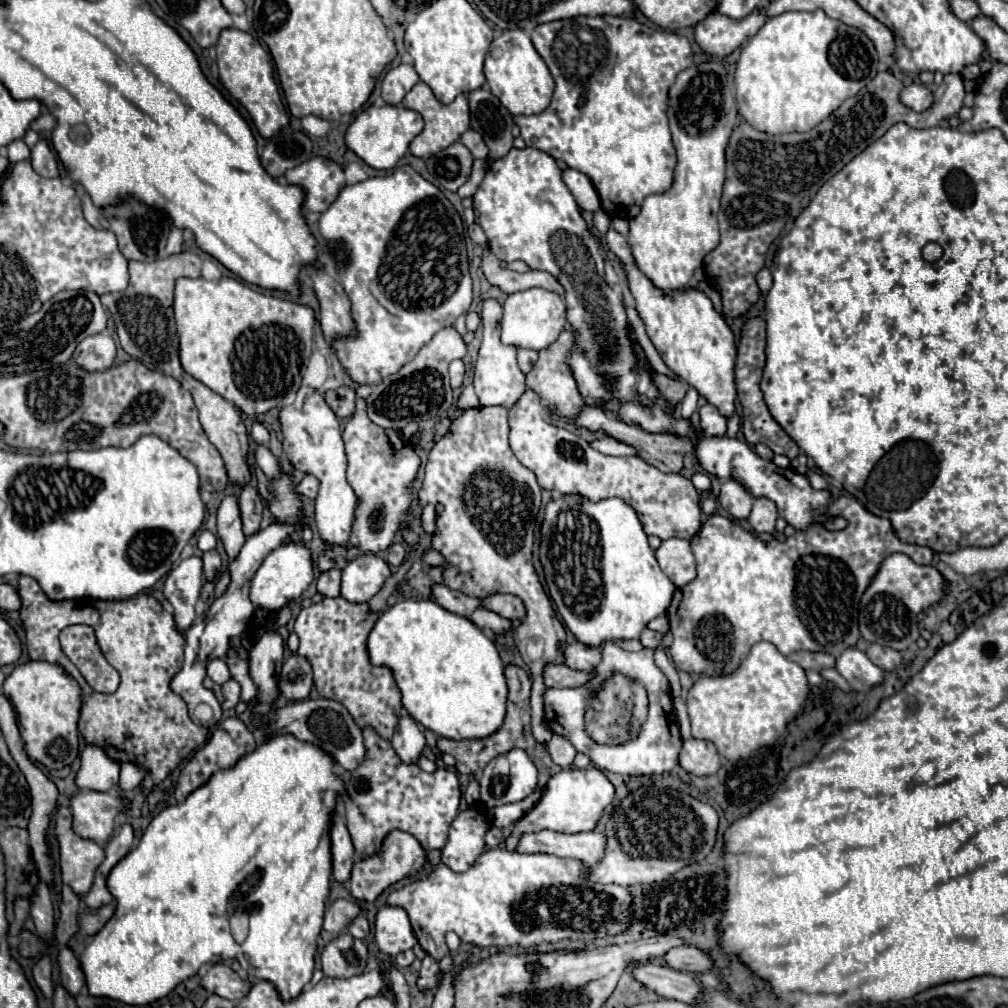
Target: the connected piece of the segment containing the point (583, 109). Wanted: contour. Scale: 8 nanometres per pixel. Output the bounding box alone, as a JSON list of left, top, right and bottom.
[516,16,694,218]

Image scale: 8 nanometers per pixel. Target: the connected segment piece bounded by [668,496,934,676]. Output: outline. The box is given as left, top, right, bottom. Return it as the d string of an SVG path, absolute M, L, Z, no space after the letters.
M852 496L835 499L828 507L828 515L844 517L848 526L844 530L830 532L820 524L812 524L808 530L796 532L784 542L772 540L770 544L758 540L752 532L744 530L740 524L726 516L708 516L700 532L692 538L698 576L684 588L676 590L668 608L670 632L674 636L670 656L680 670L702 676L732 674L748 656L752 644L762 640L772 642L784 656L800 650L840 656L846 648L856 646L860 638L858 604L872 578L876 576L882 560L894 552L900 552L912 558L916 564L932 562L934 552L930 548L898 540L886 518L874 516Z

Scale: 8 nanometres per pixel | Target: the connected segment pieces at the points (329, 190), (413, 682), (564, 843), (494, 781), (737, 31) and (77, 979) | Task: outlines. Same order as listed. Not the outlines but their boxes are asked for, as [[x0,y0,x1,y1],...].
[[286,156,346,212],[368,600,506,740],[518,830,606,866],[480,750,538,808],[694,10,766,58],[58,946,84,994]]

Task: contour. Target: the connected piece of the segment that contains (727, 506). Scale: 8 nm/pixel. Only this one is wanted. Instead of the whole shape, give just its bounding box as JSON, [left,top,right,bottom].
[720,480,754,520]

